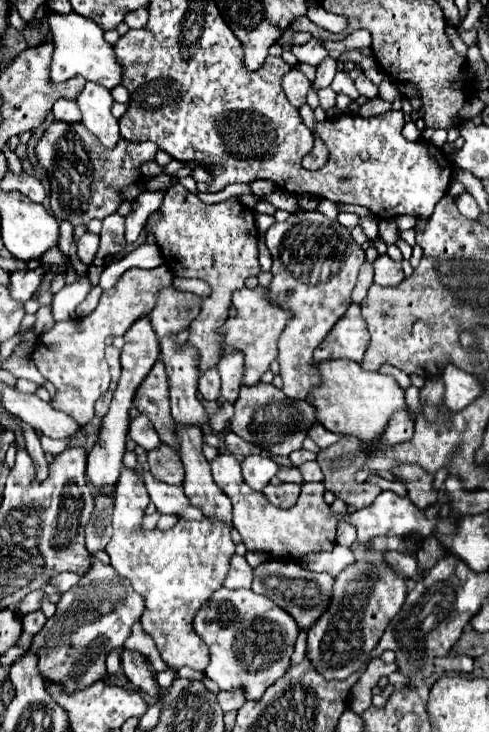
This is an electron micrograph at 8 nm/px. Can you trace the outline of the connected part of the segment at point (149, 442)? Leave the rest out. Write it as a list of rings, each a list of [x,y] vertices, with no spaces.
[[[138,416],[138,418],[132,418],[130,420],[130,430],[128,430],[128,436],[138,444],[142,446],[146,452],[152,452],[156,448],[162,446],[162,440],[158,436],[158,432],[154,432],[154,426],[150,424],[150,420],[146,420],[146,416]]]

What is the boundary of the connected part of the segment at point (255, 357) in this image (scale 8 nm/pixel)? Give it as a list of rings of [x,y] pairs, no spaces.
[[[256,286],[256,288],[242,288],[238,292],[234,292],[234,308],[237,310],[237,318],[229,319],[229,323],[225,323],[220,328],[220,334],[224,334],[222,346],[224,346],[224,354],[232,352],[232,350],[242,350],[246,354],[246,372],[244,372],[244,382],[242,384],[256,384],[260,382],[260,376],[268,370],[270,362],[278,358],[278,338],[284,332],[286,324],[290,322],[290,312],[274,302],[270,302],[268,298],[268,288],[264,286]]]

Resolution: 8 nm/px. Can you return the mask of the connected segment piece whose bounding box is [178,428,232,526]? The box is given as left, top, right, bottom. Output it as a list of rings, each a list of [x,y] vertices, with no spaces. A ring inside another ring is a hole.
[[[178,428],[178,436],[180,436],[180,446],[182,446],[180,456],[182,456],[184,470],[186,470],[186,478],[182,484],[186,498],[190,500],[192,506],[196,506],[204,514],[204,518],[232,526],[232,504],[228,496],[214,484],[210,464],[202,454],[202,430],[200,428]]]

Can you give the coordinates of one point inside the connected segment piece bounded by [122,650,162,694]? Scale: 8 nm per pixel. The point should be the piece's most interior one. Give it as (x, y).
(139, 673)

